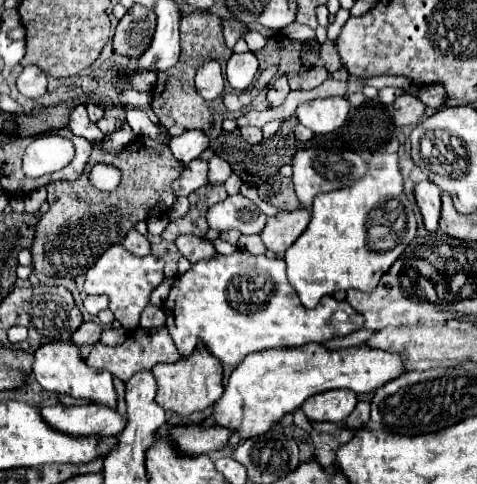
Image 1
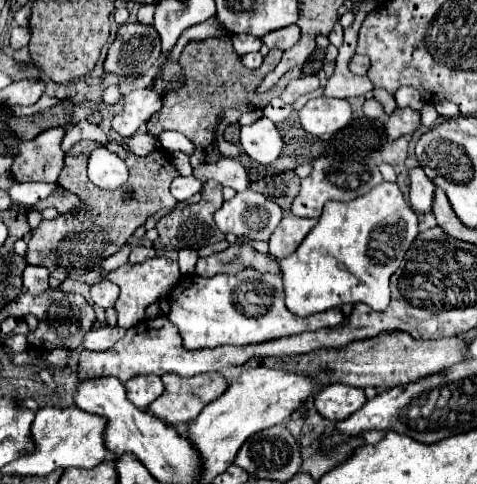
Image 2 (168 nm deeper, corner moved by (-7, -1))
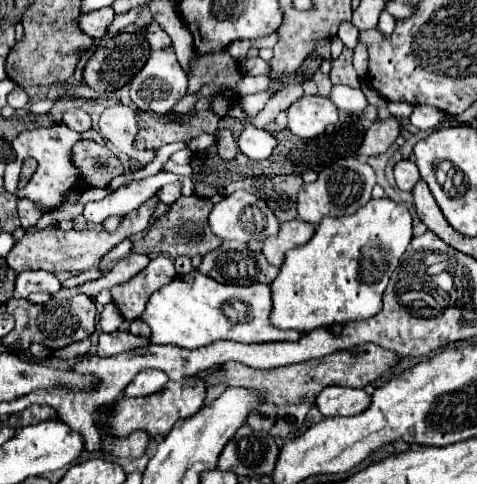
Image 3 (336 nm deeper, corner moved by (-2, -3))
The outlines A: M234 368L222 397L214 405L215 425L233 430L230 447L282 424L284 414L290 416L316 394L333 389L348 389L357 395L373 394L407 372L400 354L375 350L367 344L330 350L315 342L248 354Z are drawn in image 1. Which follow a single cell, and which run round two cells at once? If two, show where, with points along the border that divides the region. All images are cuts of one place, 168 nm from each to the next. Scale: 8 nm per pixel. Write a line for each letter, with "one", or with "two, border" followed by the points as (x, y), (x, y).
A: one

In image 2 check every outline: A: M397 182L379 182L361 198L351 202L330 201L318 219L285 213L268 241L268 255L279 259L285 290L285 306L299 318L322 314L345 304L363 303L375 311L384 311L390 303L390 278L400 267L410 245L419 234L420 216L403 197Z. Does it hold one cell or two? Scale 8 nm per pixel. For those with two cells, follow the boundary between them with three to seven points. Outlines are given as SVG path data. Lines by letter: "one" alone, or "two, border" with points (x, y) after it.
A: two, border (318, 219), (296, 249), (279, 260)

